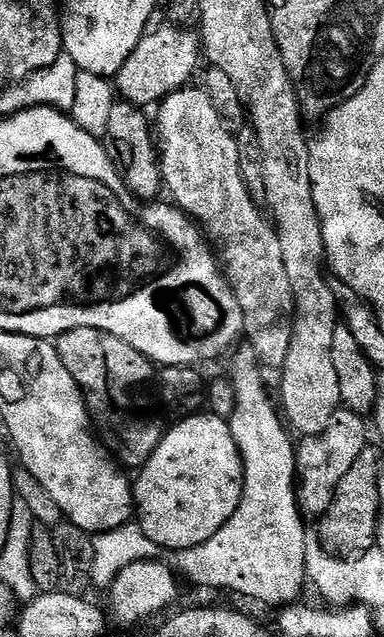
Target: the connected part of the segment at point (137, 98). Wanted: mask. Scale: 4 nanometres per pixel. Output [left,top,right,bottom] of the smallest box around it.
[116,23,204,107]

